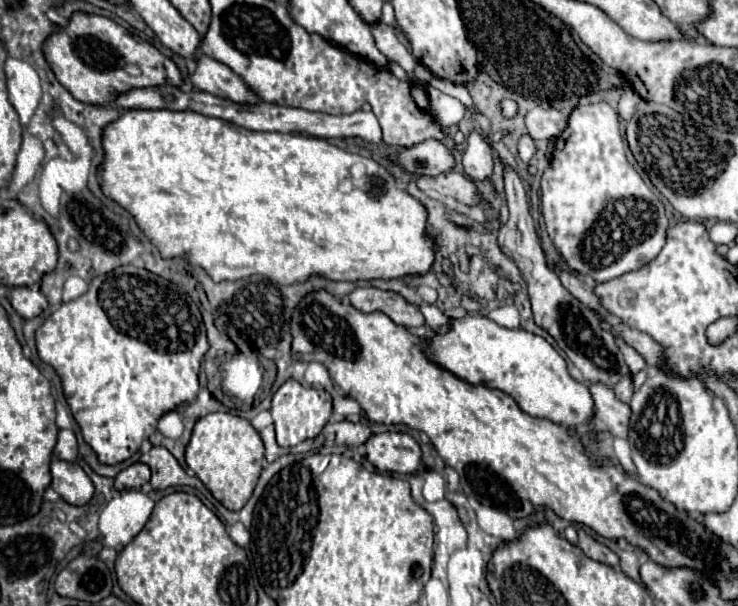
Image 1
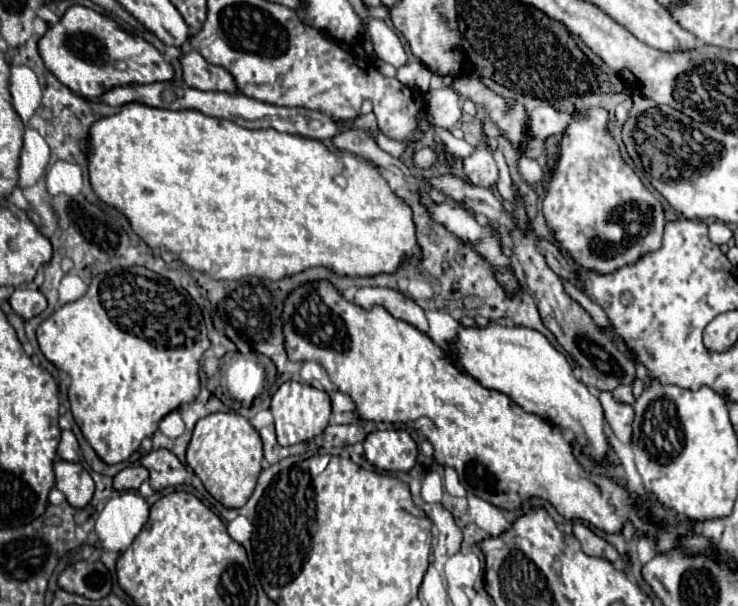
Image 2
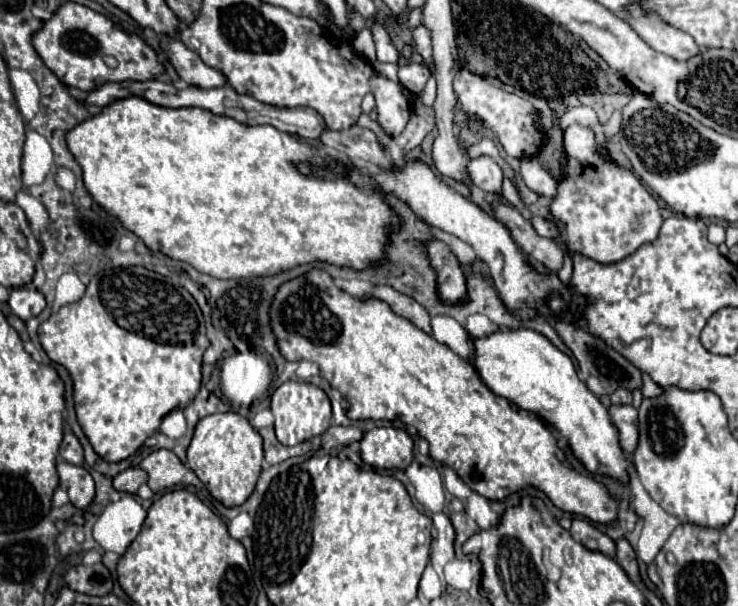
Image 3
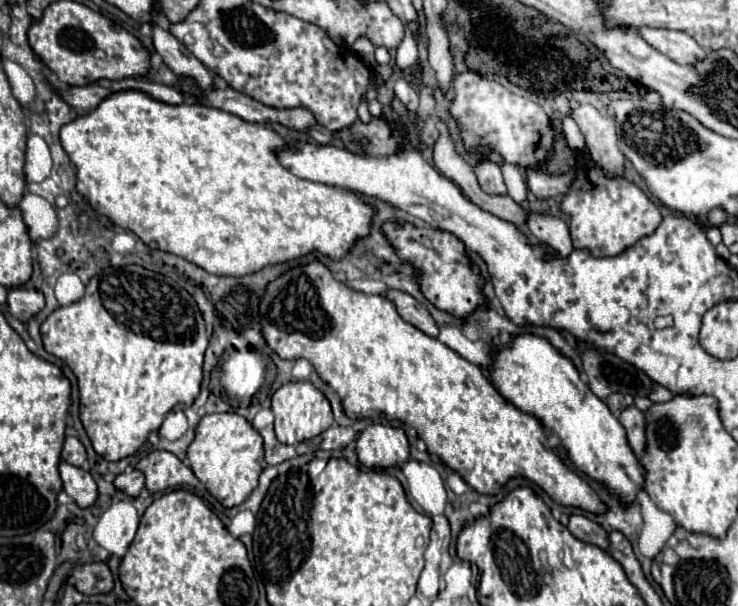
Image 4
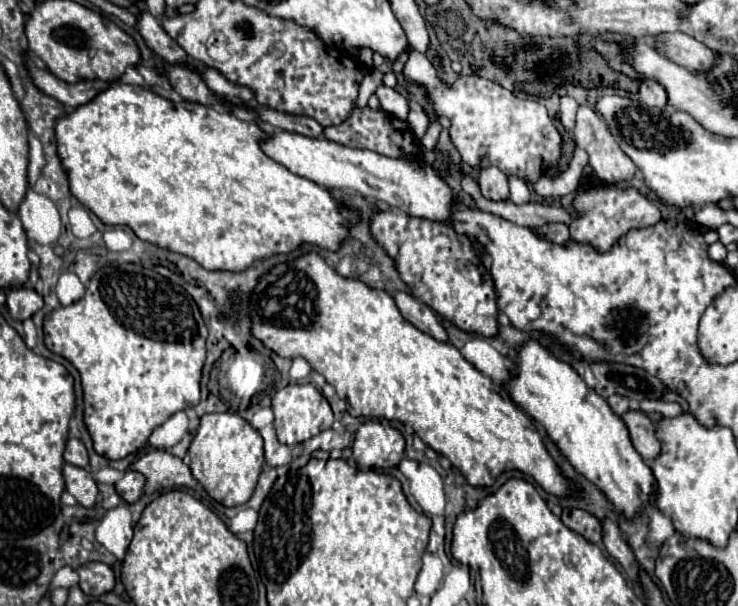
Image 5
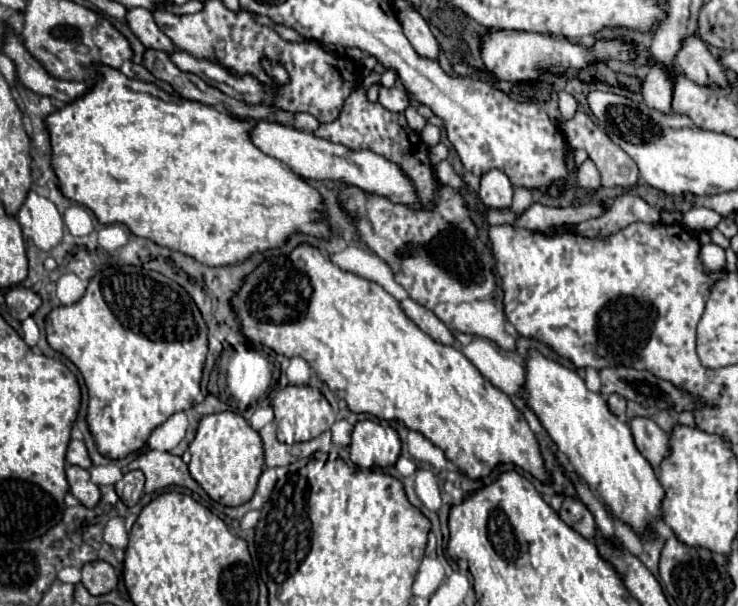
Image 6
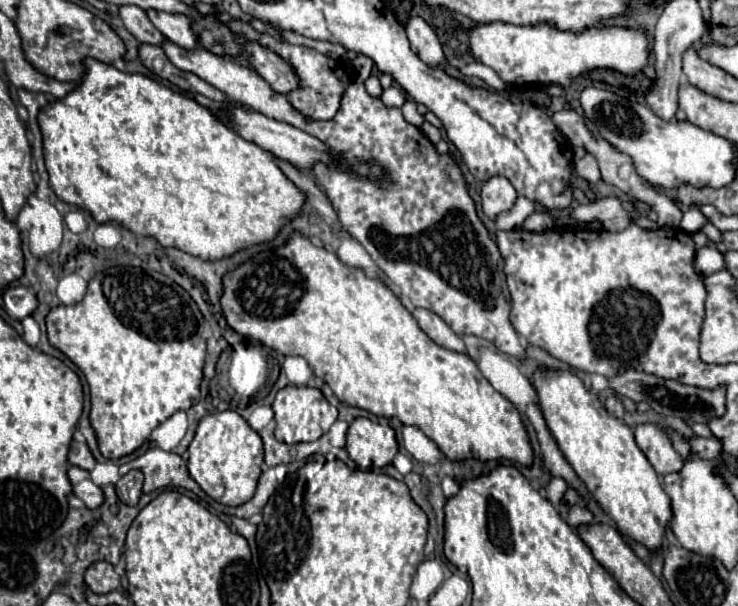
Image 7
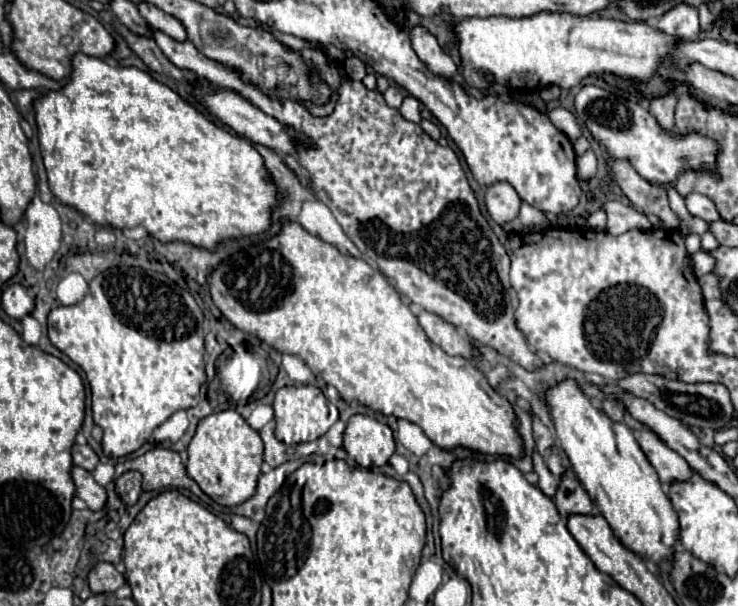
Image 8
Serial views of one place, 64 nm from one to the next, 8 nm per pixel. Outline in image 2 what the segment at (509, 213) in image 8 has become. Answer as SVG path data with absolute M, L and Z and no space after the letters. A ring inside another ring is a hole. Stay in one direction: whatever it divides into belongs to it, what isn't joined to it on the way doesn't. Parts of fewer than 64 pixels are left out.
M476 144L474 152L464 158L464 174L472 184L482 188L492 188L498 182L496 162L484 144Z

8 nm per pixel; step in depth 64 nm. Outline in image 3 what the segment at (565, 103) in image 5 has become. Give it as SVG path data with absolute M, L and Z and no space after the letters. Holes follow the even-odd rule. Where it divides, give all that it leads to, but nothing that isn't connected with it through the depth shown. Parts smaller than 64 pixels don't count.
M580 124L568 126L564 130L564 154L564 172L548 208L552 218L562 226L570 252L584 254L600 264L614 264L632 256L642 244L658 238L664 222L658 202L634 172L606 156L592 128Z

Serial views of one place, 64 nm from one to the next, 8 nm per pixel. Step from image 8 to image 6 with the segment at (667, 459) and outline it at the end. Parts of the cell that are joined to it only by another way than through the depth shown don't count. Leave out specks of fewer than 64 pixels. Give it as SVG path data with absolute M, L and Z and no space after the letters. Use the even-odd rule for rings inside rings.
M642 416L632 418L628 424L634 436L636 448L656 468L656 464L664 460L664 452L668 452L668 440L664 440L664 430L660 430L656 422L652 422L650 418L642 418Z

